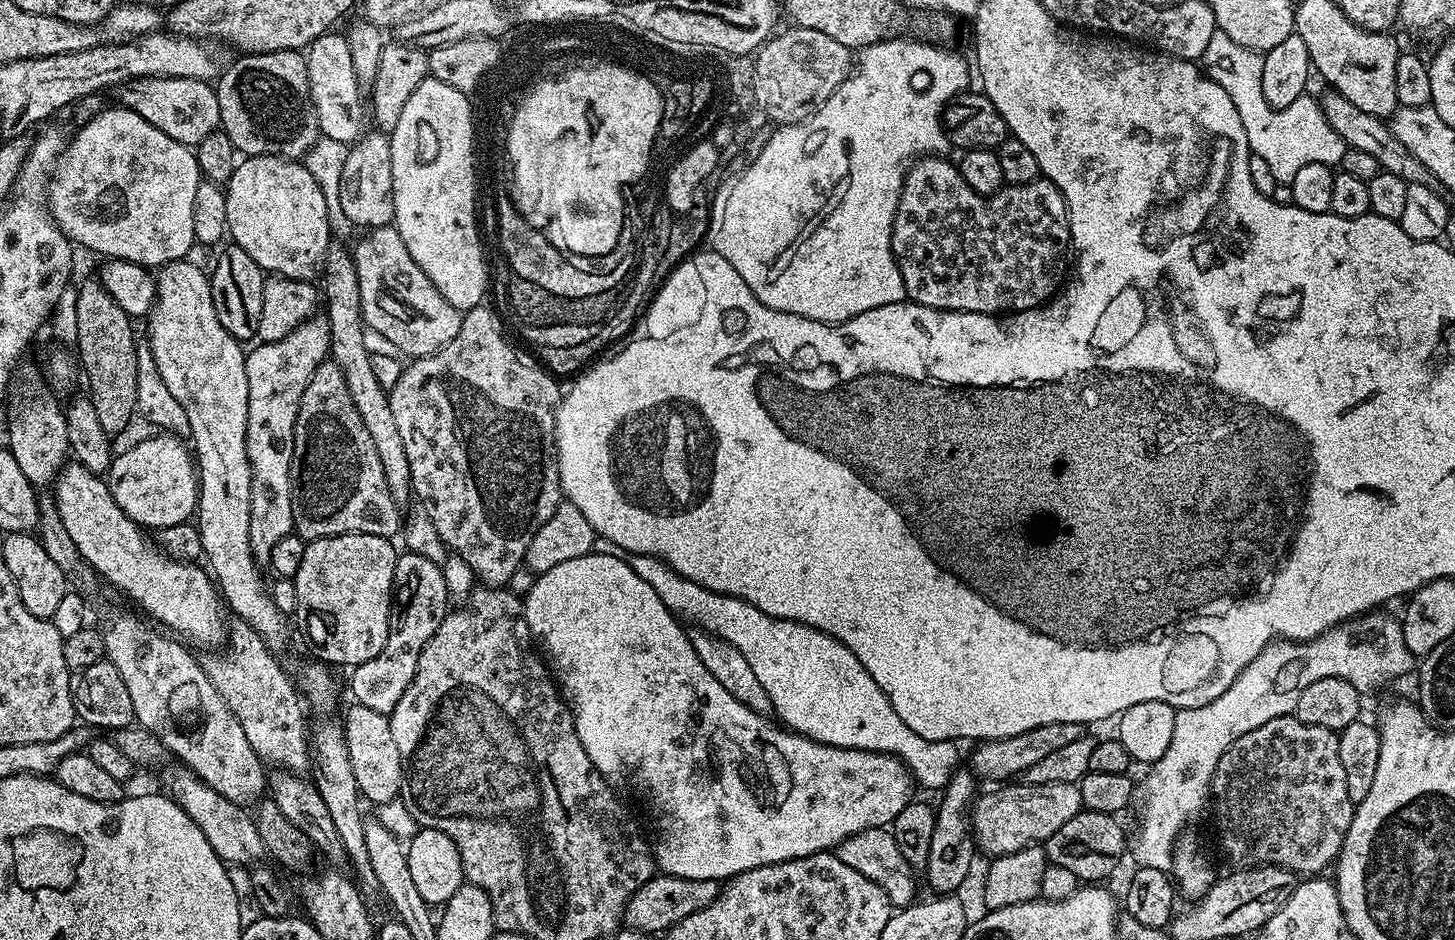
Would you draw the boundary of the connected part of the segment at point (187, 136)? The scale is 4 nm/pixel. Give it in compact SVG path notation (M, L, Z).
M147 76L137 80L127 80L115 89L119 107L129 108L134 114L146 118L150 126L158 126L162 134L170 134L178 142L195 146L211 132L220 128L220 111L216 89L209 81L194 78L166 78Z

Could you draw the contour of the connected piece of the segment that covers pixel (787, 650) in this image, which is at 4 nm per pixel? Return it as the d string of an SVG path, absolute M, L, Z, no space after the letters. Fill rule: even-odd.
M629 555L627 562L630 570L662 598L673 616L730 642L730 646L735 646L746 657L754 674L758 674L758 682L762 682L762 690L770 698L772 712L780 715L779 719L791 731L835 748L897 756L919 787L921 784L924 788L943 790L958 770L960 752L956 748L959 747L951 740L927 740L922 734L914 734L894 714L890 698L882 694L870 670L838 638L830 638L830 634L797 620L774 618L745 600L706 590L698 582L682 578L669 564L653 556Z

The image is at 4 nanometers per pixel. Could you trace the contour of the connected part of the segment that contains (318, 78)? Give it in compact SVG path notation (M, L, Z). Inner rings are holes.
M333 30L319 36L313 44L308 45L304 61L306 74L310 82L310 94L314 102L314 110L318 114L320 135L335 138L349 146L360 139L366 120L366 100L360 97L362 85L354 78L354 65L350 63L350 46L347 35Z

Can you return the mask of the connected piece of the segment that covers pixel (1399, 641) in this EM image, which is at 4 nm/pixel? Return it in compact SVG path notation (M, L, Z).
M1373 610L1354 620L1348 620L1339 624L1337 628L1316 636L1313 640L1274 640L1266 645L1262 654L1234 678L1230 690L1214 702L1197 708L1182 708L1177 711L1174 718L1174 734L1170 737L1170 746L1166 746L1166 754L1158 758L1147 769L1144 776L1144 801L1140 804L1140 825L1136 828L1136 841L1131 841L1130 856L1133 856L1139 867L1150 870L1162 870L1171 873L1172 852L1176 848L1176 841L1180 839L1188 819L1195 812L1205 811L1210 800L1210 789L1214 770L1218 766L1218 758L1226 754L1226 750L1242 734L1250 734L1250 730L1258 730L1258 726L1266 726L1270 718L1282 718L1291 716L1298 706L1298 698L1310 682L1318 682L1322 678L1342 678L1354 686L1362 694L1376 692L1379 688L1387 686L1391 680L1404 676L1414 668L1414 657L1412 651L1406 646L1406 638L1402 634L1402 623L1392 616L1387 616L1384 610Z

